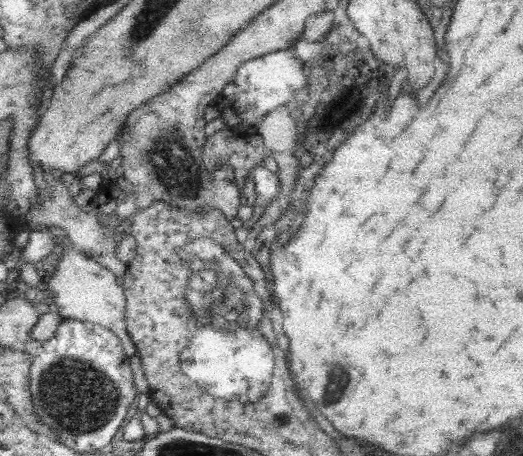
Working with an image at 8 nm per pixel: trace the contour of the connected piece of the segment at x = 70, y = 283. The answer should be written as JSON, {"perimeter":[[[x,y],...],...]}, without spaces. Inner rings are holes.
{"perimeter":[[[63,246],[62,256],[46,279],[51,299],[61,317],[93,322],[114,331],[124,344],[124,352],[132,357],[139,353],[126,324],[127,296],[117,283],[117,276],[101,262],[85,255],[83,251]]]}

